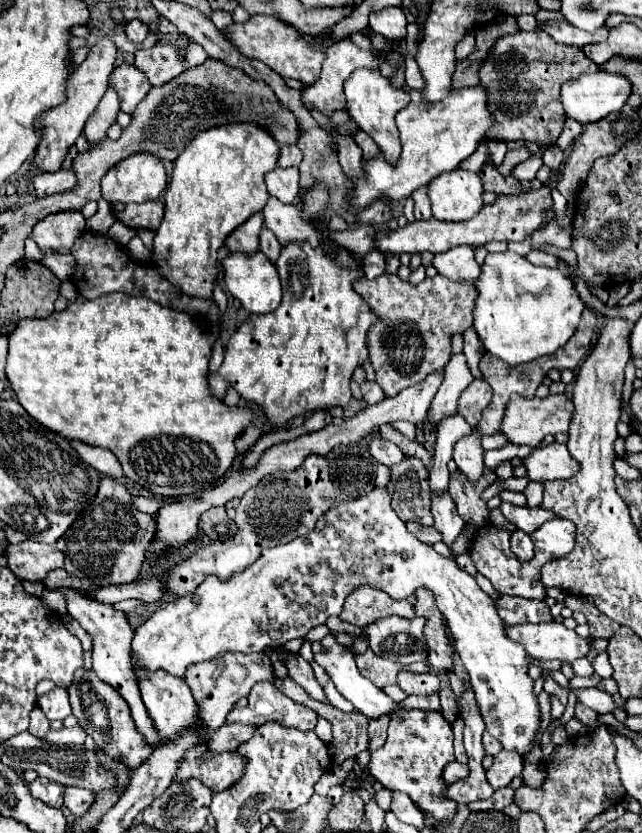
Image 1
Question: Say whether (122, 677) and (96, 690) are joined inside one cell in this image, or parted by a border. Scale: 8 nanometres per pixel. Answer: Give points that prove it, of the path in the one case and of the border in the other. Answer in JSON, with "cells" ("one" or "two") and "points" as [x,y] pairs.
{"cells":"two","points":[[92,669],[99,680],[112,686],[125,699],[125,702],[129,705],[131,716],[135,721],[136,729],[139,730]]}

